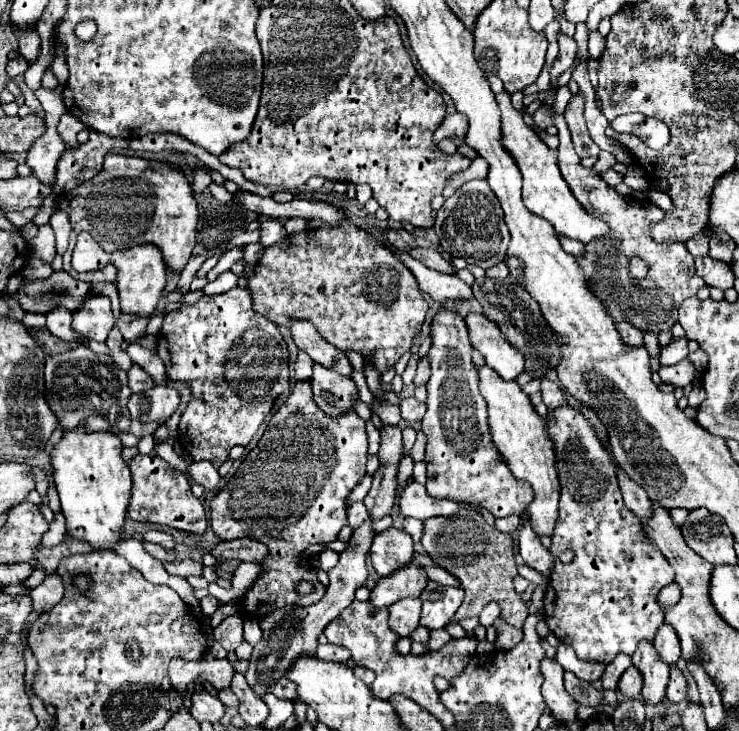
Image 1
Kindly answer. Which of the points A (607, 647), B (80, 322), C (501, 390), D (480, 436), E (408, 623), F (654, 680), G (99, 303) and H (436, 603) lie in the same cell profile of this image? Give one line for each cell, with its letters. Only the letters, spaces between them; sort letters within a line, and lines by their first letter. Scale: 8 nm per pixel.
A
B G
C
D
E
F
H

